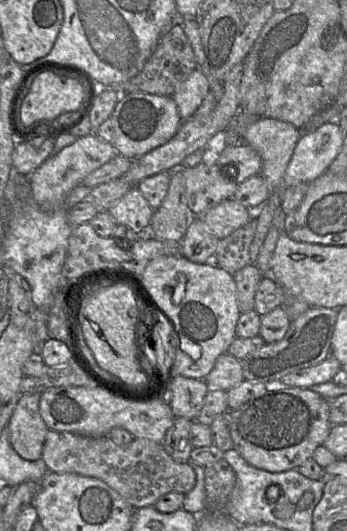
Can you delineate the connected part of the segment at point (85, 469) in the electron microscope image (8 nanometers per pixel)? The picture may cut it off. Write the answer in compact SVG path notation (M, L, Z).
M48 429L41 458L45 461L49 471L75 473L102 480L118 492L134 509L153 506L161 496L169 492L186 494L196 484L196 473L188 462L178 463L174 461L161 443L144 438L135 438L127 445L117 445L108 436L90 437L67 431Z

